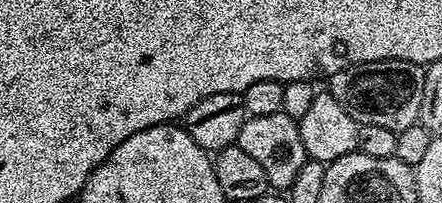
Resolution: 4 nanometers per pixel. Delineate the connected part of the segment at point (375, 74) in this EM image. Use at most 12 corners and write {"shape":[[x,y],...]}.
{"shape":[[398,58],[328,75],[357,122],[418,125],[425,66]]}

